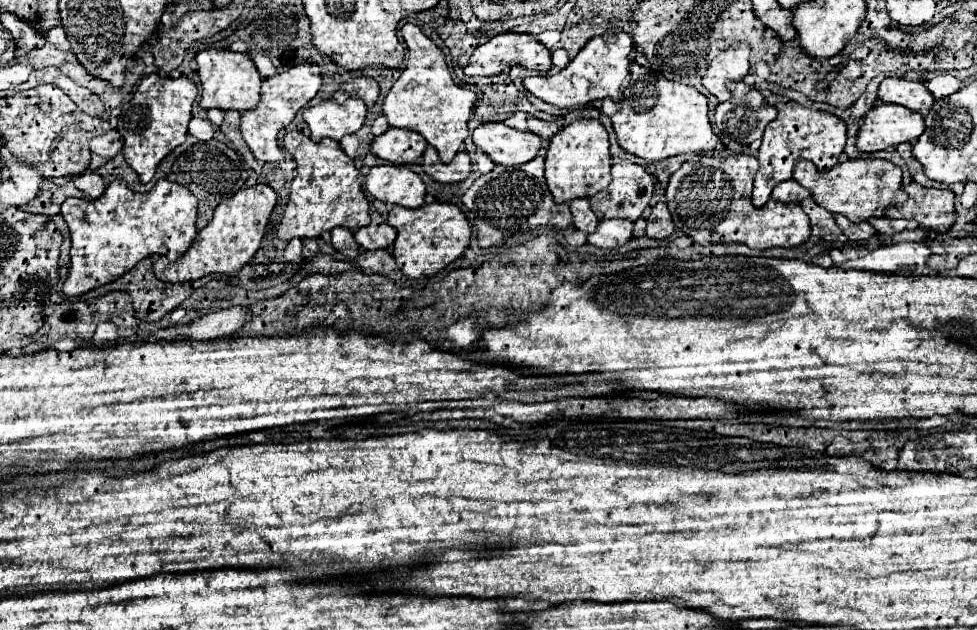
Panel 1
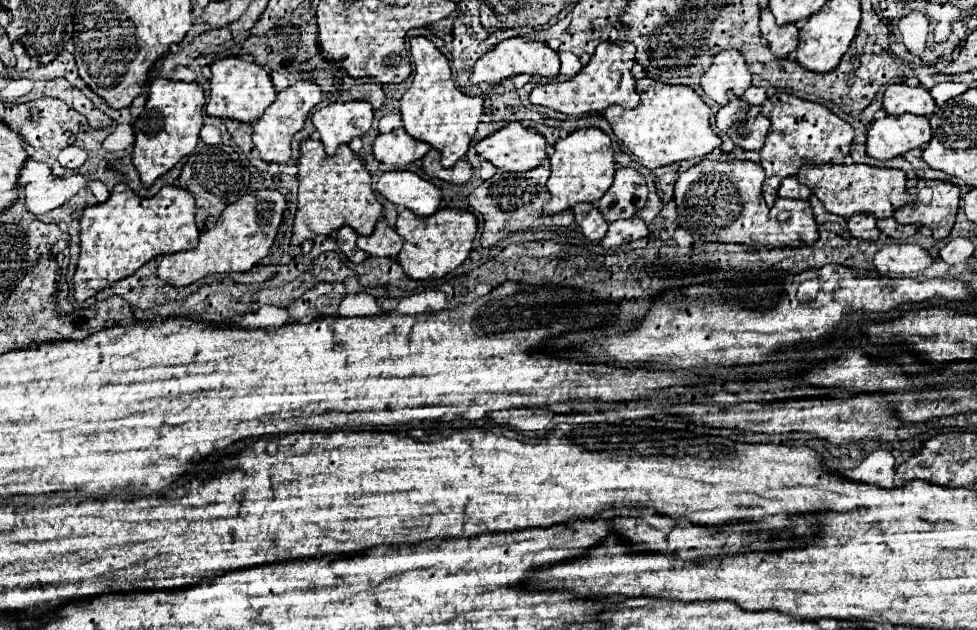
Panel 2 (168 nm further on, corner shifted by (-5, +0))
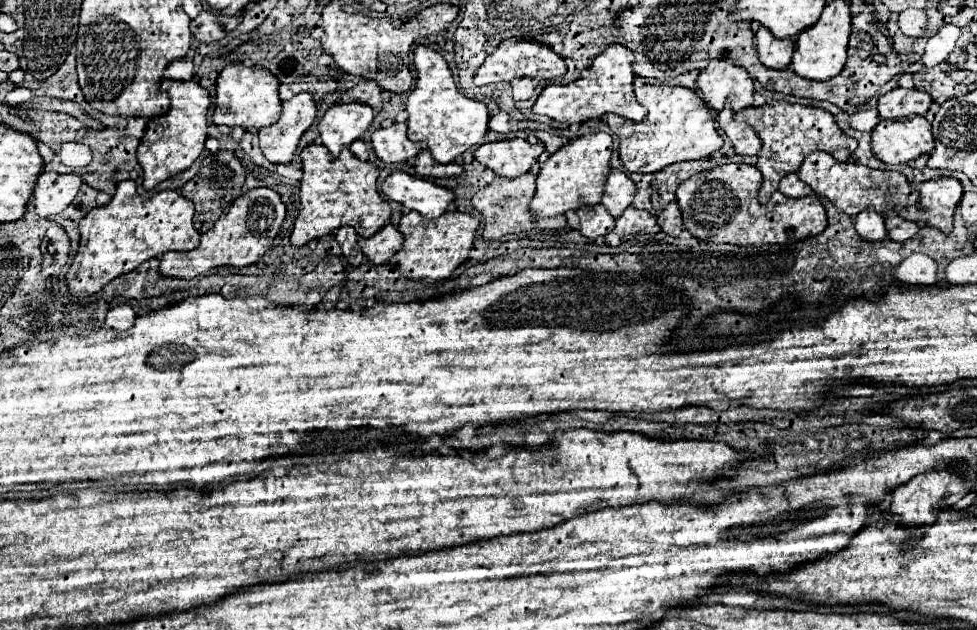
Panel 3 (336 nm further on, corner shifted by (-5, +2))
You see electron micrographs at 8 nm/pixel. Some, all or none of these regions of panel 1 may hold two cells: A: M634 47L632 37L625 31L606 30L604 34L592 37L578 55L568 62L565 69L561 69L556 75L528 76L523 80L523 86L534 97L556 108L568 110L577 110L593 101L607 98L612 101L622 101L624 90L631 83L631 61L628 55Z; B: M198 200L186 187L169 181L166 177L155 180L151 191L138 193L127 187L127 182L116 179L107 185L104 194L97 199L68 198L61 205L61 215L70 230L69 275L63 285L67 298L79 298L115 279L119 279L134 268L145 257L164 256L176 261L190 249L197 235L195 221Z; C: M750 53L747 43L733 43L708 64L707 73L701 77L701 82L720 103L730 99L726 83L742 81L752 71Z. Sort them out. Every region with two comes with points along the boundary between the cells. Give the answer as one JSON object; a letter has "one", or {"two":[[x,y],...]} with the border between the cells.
{"A":"one","B":"one","C":"one"}

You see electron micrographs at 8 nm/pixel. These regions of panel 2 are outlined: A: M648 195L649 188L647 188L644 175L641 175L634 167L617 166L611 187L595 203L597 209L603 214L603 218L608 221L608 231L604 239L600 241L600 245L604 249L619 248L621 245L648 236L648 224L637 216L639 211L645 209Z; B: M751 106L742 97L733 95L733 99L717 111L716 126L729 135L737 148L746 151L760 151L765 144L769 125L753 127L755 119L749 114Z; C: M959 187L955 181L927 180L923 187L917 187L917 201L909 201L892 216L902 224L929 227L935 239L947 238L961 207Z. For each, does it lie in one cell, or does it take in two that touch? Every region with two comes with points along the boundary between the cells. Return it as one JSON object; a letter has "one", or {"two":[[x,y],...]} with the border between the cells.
{"A":{"two":[[636,216],[619,218],[608,223]]},"B":"one","C":"one"}

